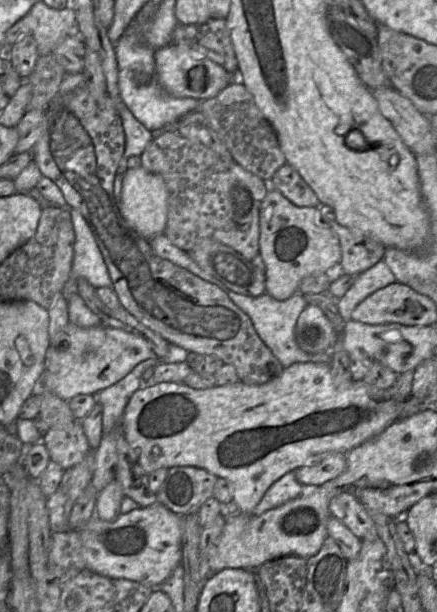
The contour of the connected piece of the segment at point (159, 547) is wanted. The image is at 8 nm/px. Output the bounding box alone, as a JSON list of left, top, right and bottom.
[79,504,183,587]

